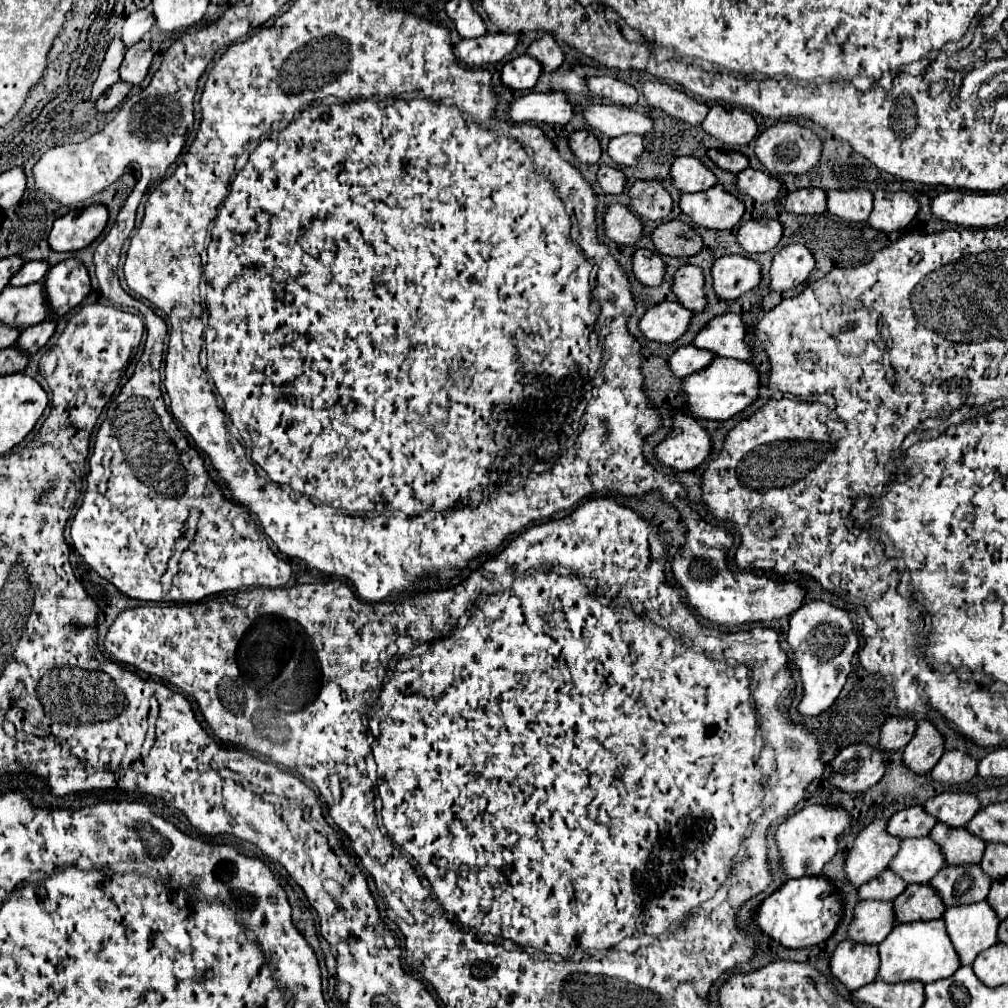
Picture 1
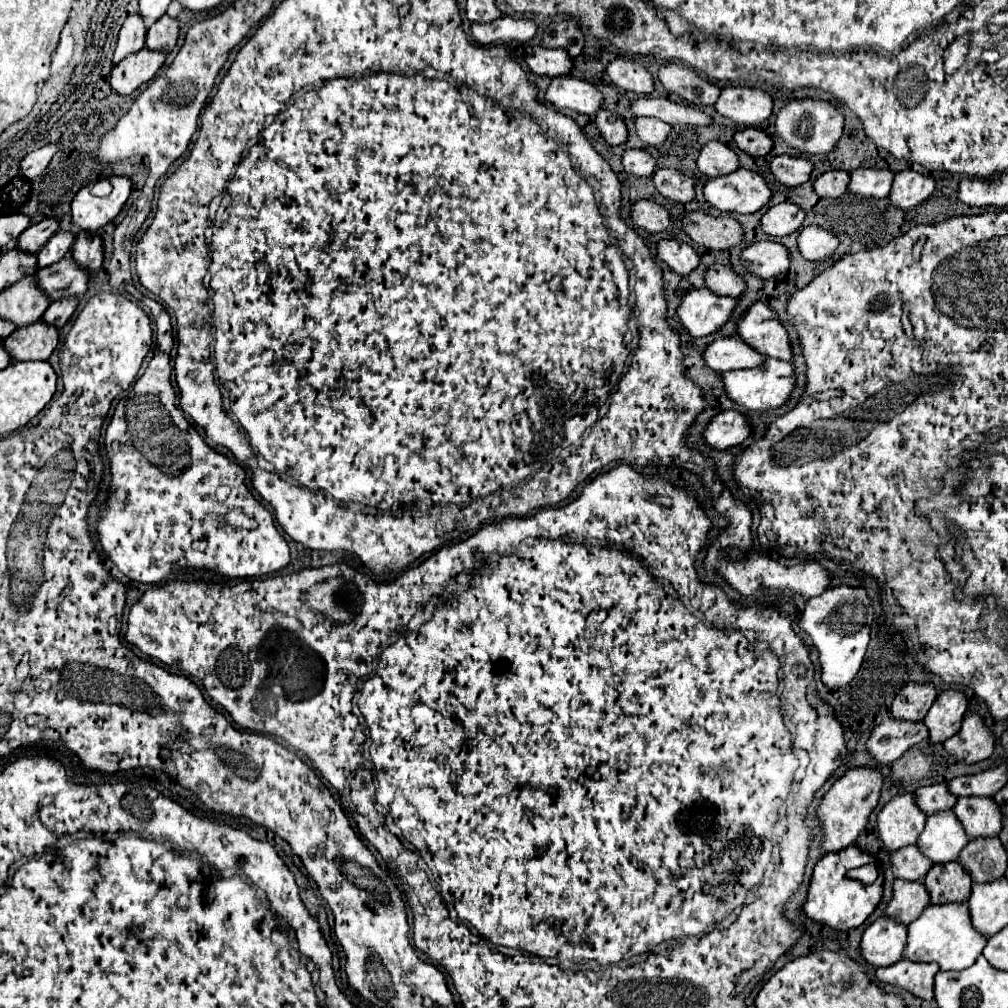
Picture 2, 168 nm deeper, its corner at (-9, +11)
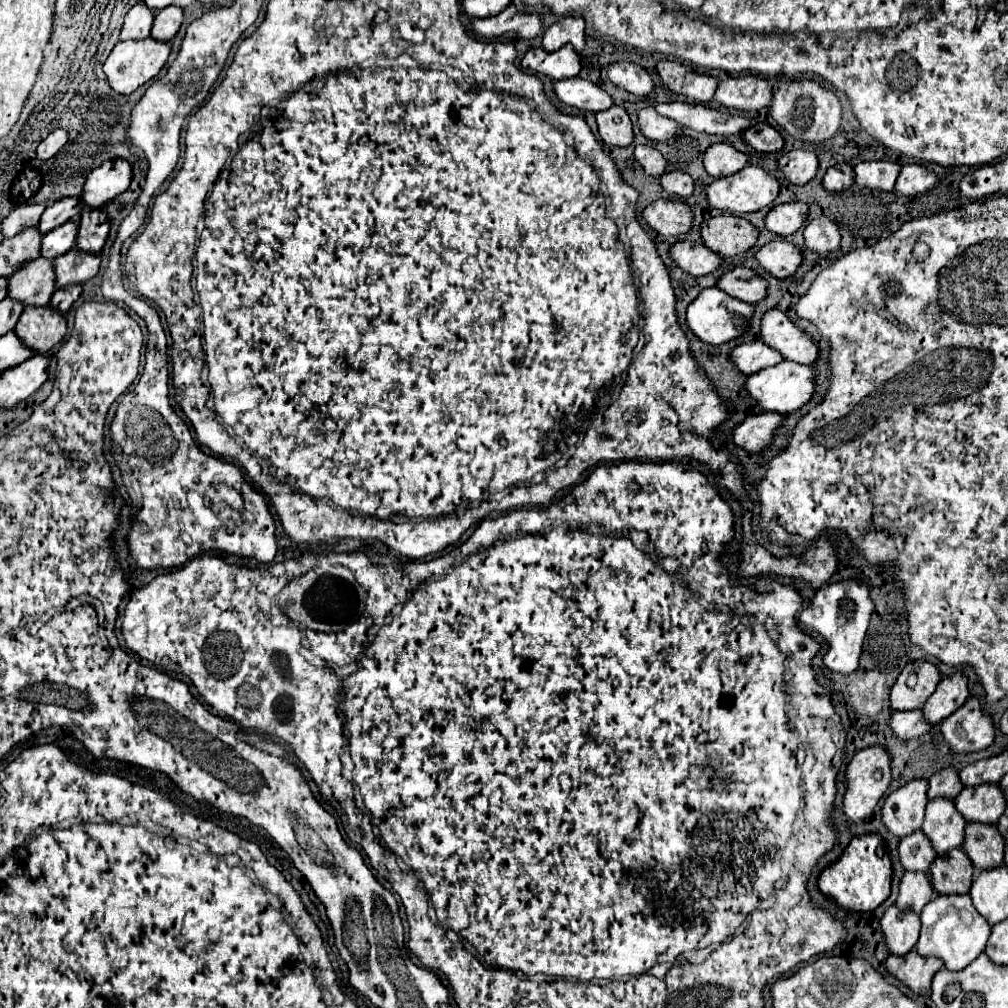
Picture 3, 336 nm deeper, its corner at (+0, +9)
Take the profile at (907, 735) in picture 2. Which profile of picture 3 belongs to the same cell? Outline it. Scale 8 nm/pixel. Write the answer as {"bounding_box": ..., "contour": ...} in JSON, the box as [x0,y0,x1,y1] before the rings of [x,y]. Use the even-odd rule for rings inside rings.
{"bounding_box":[891,708,931,740],"contour":[[[917,708],[917,710],[909,710],[909,712],[893,712],[891,728],[897,738],[911,740],[911,738],[917,738],[917,736],[929,732],[931,724],[923,718],[923,710]]]}

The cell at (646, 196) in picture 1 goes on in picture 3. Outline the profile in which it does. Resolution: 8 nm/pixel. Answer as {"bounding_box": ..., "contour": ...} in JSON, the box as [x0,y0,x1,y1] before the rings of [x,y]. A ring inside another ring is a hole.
{"bounding_box":[661,172,693,198],"contour":[[[667,172],[661,178],[661,186],[677,198],[689,198],[693,194],[693,178],[685,172]]]}

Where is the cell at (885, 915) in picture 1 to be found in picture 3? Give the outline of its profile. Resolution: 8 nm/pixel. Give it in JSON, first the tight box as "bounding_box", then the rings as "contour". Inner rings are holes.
{"bounding_box":[897,872,935,914],"contour":[[[905,872],[899,886],[897,906],[901,906],[901,910],[915,910],[919,914],[933,894],[935,890],[931,886],[929,872]]]}

